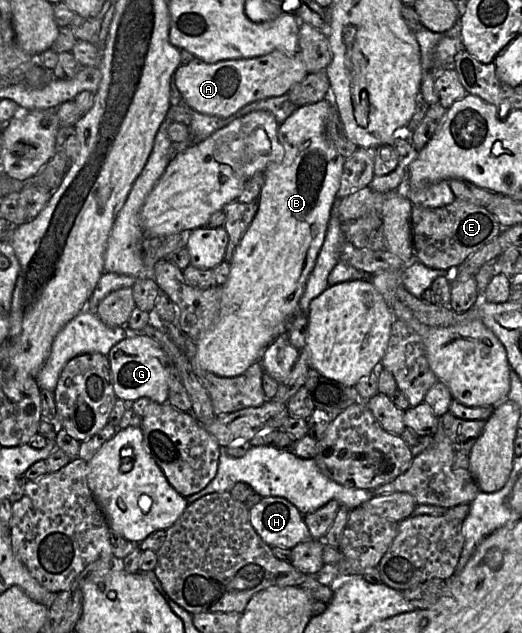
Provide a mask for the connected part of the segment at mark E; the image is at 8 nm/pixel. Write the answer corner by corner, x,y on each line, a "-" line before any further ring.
457,198
441,208
413,205
411,222
415,260
437,270
459,266
502,232
502,226
490,210

